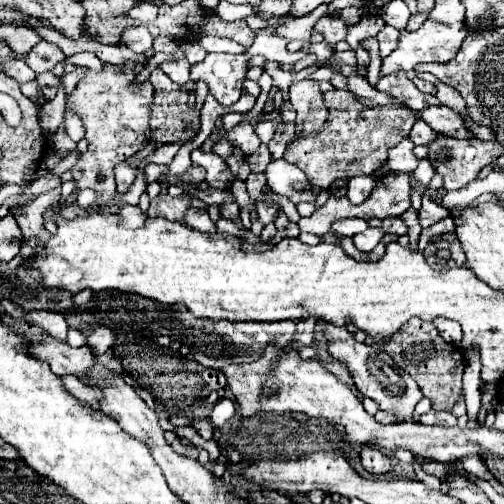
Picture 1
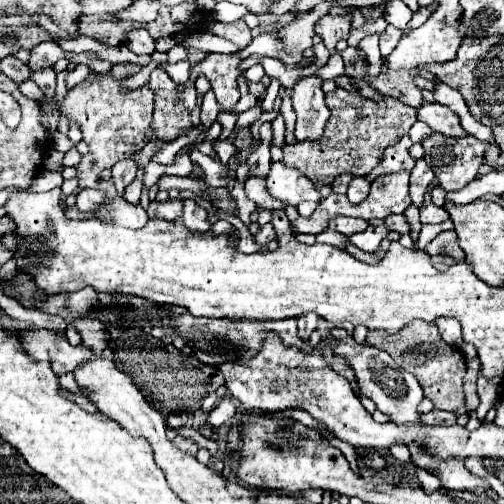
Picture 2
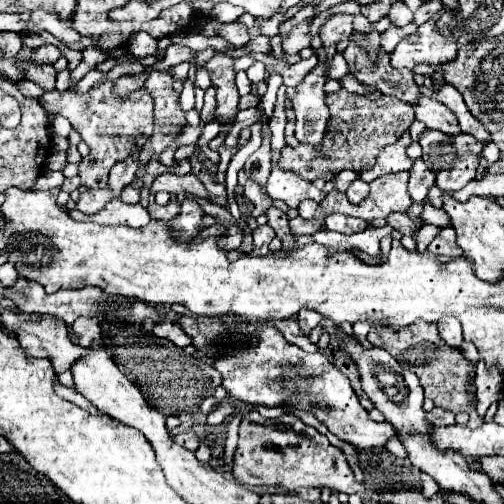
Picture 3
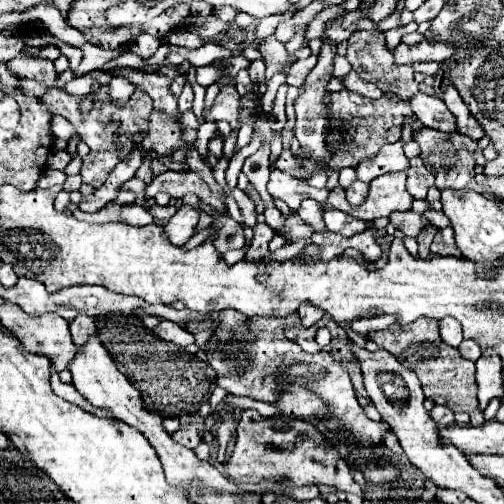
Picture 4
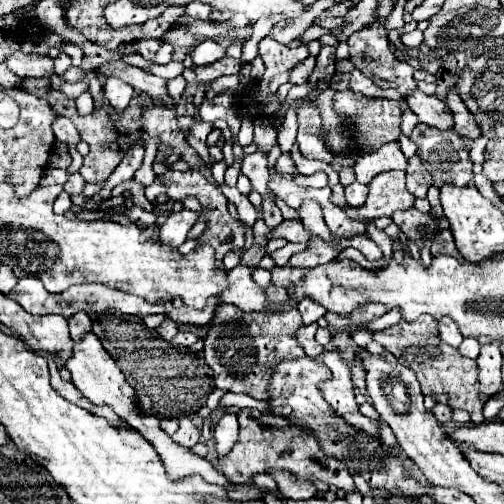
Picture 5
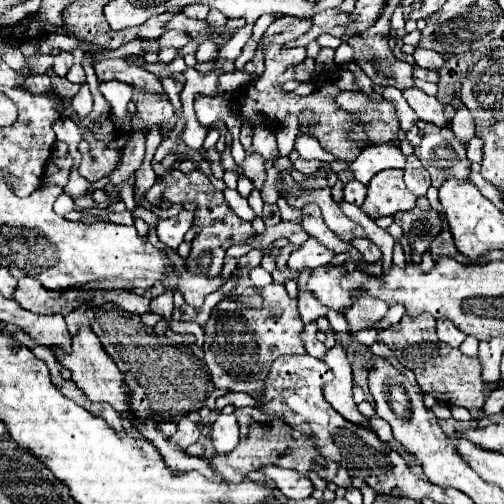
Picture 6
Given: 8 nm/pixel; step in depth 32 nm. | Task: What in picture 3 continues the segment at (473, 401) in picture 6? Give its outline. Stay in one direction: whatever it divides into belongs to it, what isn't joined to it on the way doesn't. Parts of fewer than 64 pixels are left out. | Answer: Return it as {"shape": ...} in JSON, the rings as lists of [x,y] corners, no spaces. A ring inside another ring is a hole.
{"shape":[[[416,320],[396,332],[392,328],[384,328],[382,332],[376,332],[376,340],[368,340],[374,346],[380,346],[388,350],[404,368],[412,370],[424,388],[424,396],[430,398],[436,406],[442,406],[452,412],[468,412],[470,414],[470,428],[478,428],[484,418],[476,412],[476,402],[472,400],[474,384],[472,384],[472,372],[474,366],[460,354],[460,350],[446,346],[438,332],[434,332],[434,322]]]}

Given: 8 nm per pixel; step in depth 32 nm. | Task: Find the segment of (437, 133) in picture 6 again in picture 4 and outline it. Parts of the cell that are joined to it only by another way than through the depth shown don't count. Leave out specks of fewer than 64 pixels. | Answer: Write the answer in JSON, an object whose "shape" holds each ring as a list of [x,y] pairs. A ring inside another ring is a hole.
{"shape":[[[420,128],[414,132],[414,140],[420,146],[420,158],[426,162],[428,172],[436,176],[436,188],[466,188],[466,184],[474,178],[474,158],[472,152],[476,150],[476,142],[468,136],[458,132],[436,132],[432,128]]]}

